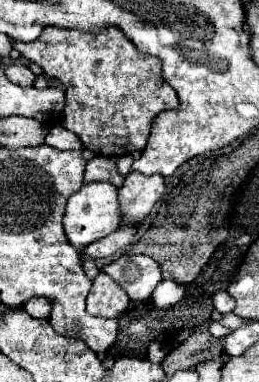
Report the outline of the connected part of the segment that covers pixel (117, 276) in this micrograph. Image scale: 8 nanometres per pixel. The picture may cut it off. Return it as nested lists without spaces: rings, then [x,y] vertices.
[[[123,255],[111,265],[105,265],[103,271],[127,291],[131,301],[149,299],[163,279],[159,265],[147,255]]]

